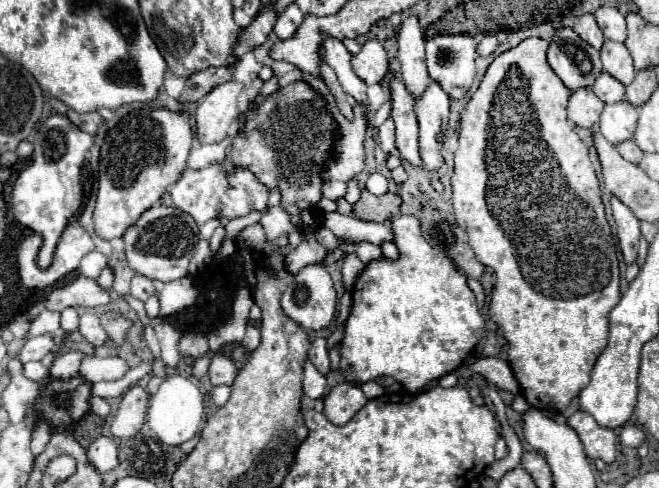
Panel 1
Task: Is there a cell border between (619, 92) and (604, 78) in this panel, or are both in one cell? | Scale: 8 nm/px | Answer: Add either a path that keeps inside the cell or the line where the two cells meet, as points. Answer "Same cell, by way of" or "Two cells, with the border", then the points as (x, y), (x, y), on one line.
Same cell, by way of (612, 85)

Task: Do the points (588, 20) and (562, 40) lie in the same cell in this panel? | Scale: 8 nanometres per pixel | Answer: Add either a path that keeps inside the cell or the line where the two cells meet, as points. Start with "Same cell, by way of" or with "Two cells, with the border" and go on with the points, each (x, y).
Two cells, with the border (569, 24), (583, 41), (600, 50)

